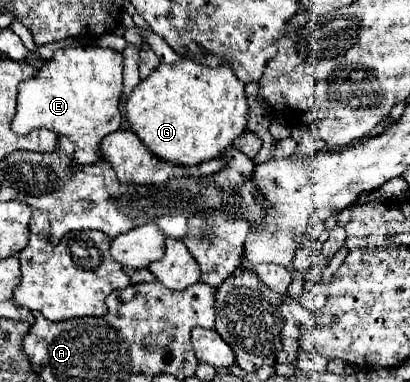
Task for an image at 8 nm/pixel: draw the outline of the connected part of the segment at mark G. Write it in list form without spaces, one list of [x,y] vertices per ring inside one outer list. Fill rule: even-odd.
[[[186,55],[174,65],[160,63],[148,79],[138,83],[134,93],[124,103],[124,119],[130,123],[130,129],[140,137],[140,141],[144,141],[154,157],[174,165],[200,165],[220,157],[232,145],[232,141],[244,133],[248,115],[250,109],[244,95],[244,83],[234,77],[228,65],[212,69],[194,63]]]

